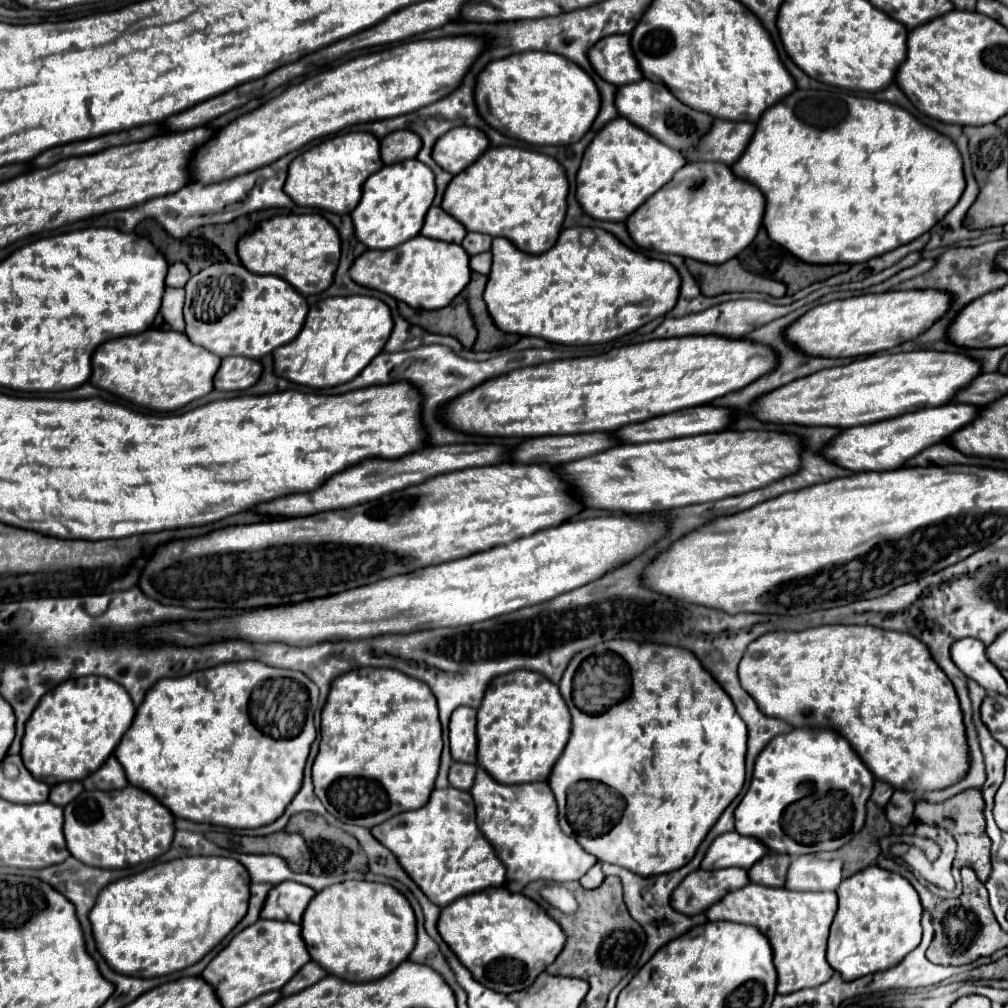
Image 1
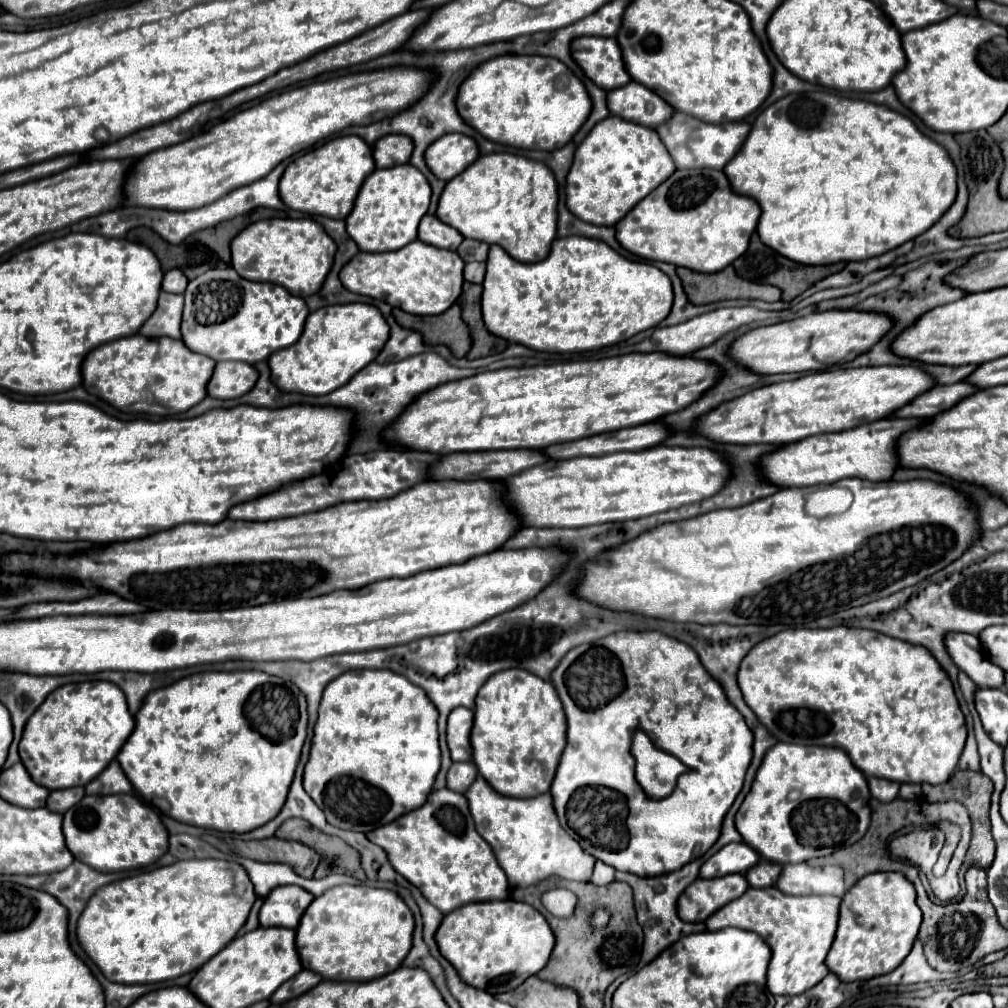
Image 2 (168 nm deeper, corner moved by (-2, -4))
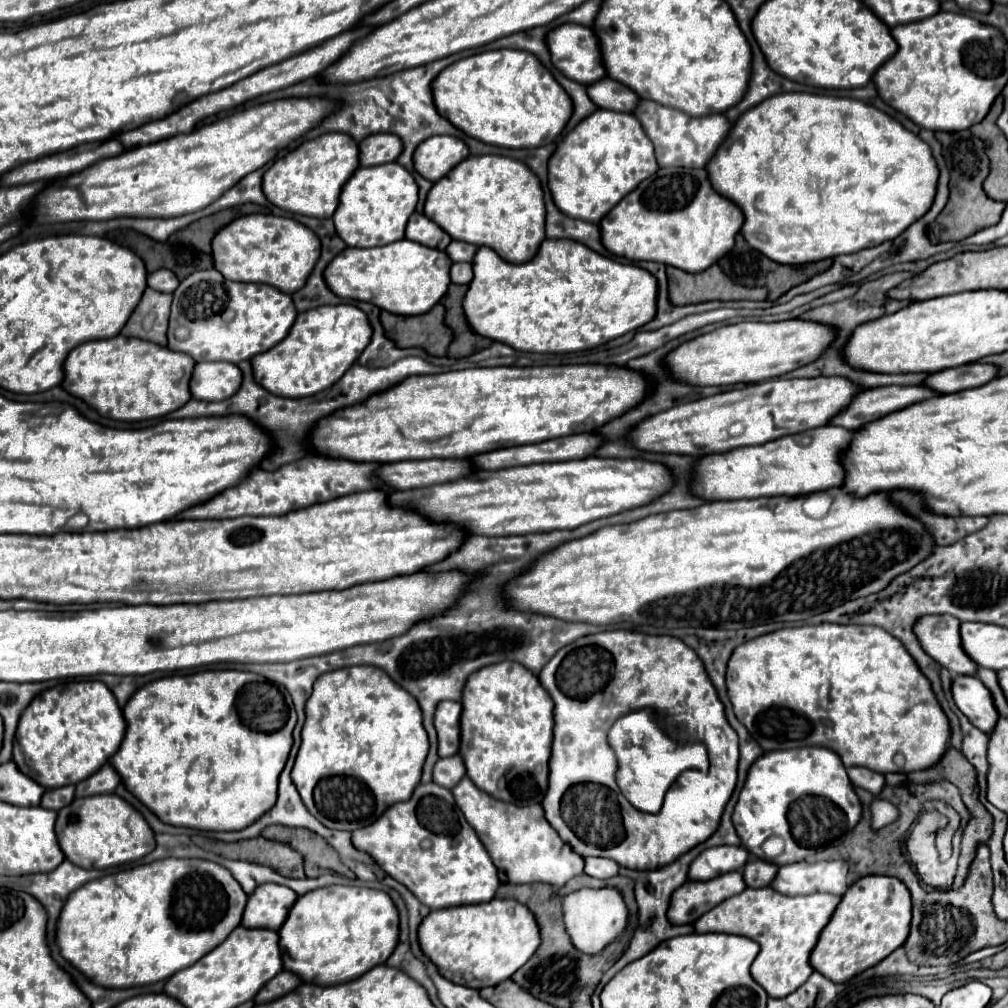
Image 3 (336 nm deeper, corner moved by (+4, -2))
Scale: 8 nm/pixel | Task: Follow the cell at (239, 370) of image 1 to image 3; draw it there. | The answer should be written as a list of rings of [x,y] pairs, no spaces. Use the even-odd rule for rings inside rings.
[[[197,363],[191,377],[191,393],[203,401],[223,401],[241,387],[241,369],[233,363]]]

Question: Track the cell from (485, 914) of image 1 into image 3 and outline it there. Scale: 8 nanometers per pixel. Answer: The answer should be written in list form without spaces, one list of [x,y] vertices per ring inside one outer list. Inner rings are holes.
[[[493,899],[479,905],[461,905],[431,911],[419,927],[419,943],[425,955],[449,981],[473,989],[493,987],[509,979],[541,943],[533,913],[513,899]],[[475,973],[475,977],[467,977]]]

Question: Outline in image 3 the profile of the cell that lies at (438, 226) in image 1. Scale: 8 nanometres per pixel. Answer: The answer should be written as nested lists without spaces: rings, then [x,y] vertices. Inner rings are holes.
[[[413,213],[413,217],[407,223],[405,237],[415,243],[439,249],[439,251],[445,251],[447,245],[451,243],[451,237],[437,223],[433,223],[431,219],[427,219],[421,213]]]

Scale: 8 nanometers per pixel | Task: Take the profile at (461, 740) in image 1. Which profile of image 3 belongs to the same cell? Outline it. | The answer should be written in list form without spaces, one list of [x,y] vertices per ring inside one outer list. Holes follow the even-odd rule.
[[[441,701],[435,711],[435,729],[439,737],[439,757],[451,757],[461,745],[461,703]]]

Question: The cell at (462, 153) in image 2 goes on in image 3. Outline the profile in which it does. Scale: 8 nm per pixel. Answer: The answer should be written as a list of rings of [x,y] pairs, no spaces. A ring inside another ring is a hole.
[[[435,135],[415,149],[415,169],[429,181],[439,181],[449,169],[469,157],[469,147],[451,135]]]

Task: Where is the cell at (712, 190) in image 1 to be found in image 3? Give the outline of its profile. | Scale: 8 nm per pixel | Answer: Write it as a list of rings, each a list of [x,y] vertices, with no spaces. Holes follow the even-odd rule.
[[[663,167],[613,207],[599,227],[603,245],[619,257],[657,261],[689,273],[701,273],[735,247],[735,235],[741,231],[743,221],[743,211],[715,193],[705,169]]]

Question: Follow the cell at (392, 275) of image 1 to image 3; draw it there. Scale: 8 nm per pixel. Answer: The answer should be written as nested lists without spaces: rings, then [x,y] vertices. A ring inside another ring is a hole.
[[[409,239],[371,249],[343,249],[325,269],[329,289],[345,299],[369,301],[395,315],[423,315],[445,293],[451,283],[449,271],[453,261],[439,249],[417,245]]]

